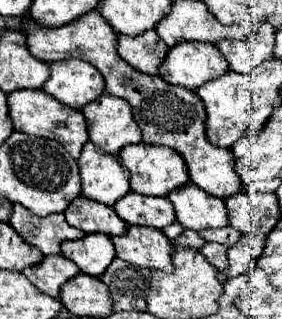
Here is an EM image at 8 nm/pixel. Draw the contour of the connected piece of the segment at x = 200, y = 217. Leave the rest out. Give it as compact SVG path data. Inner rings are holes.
M183 185L169 193L169 199L175 207L175 217L185 229L203 231L209 227L229 225L229 215L225 201L213 195L207 195L197 185Z

